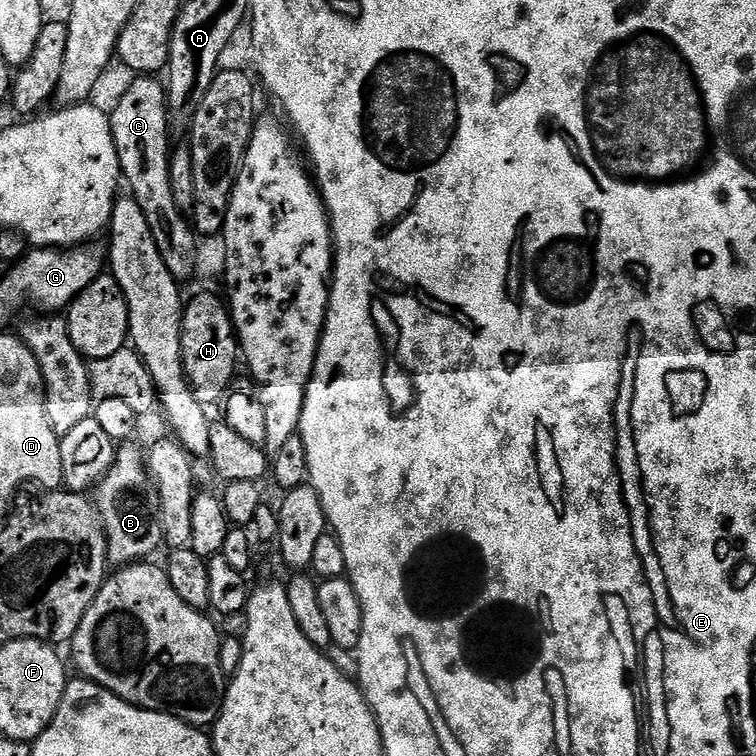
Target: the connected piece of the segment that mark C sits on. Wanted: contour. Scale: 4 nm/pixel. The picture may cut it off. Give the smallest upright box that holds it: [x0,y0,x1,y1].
[110,74,197,282]

